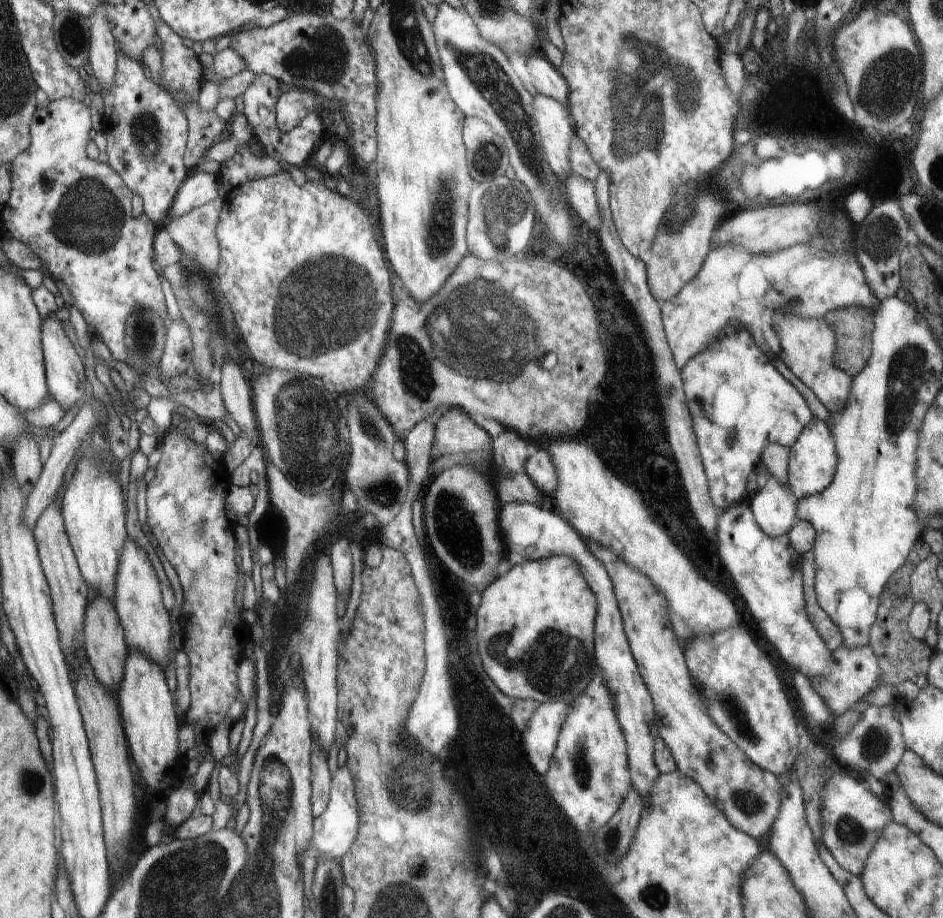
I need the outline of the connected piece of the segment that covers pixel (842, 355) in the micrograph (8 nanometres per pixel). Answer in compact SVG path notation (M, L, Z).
M867 306L835 308L825 314L837 334L835 364L851 376L857 376L871 356L871 332L875 314Z

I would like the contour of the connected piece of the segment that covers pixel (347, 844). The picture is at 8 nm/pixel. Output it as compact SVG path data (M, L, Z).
M345 762L345 766L341 766L335 772L331 804L329 804L329 808L327 808L327 812L323 816L317 816L317 836L315 836L311 852L305 858L305 898L307 898L307 902L313 896L313 878L315 878L315 870L317 870L317 858L319 856L345 858L351 852L351 848L355 846L359 834L361 834L359 782L357 782L357 776L355 776L353 768L349 766L349 762Z

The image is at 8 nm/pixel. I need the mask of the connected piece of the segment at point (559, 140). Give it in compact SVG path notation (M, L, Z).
M535 92L531 96L531 118L537 126L537 136L543 148L543 156L553 172L565 182L571 174L571 134L575 132L573 118L563 102L553 96Z

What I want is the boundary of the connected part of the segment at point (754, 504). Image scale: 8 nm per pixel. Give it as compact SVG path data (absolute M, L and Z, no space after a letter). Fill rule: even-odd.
M769 478L767 484L755 492L749 506L763 534L771 538L787 534L797 522L797 498L787 486L777 484L775 478Z

